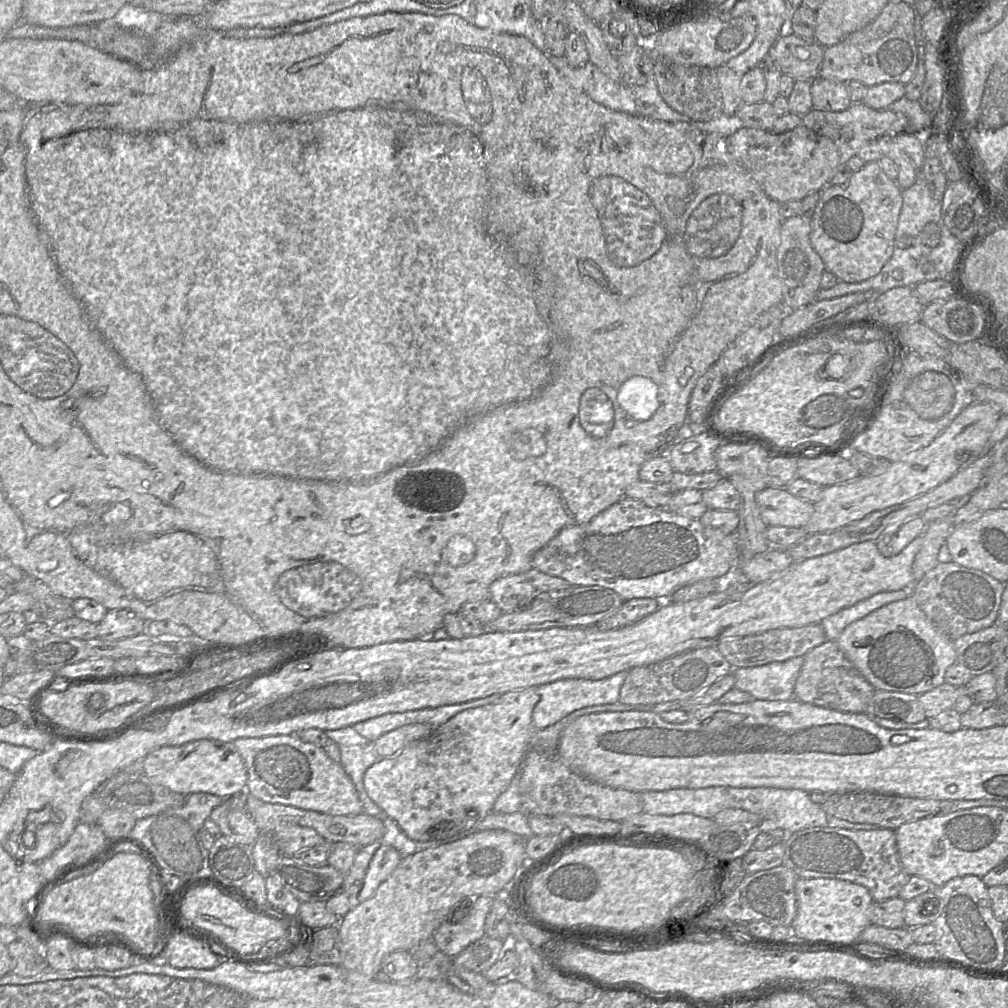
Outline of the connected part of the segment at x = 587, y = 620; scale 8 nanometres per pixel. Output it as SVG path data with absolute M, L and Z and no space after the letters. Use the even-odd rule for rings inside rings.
M570 586L569 588L556 591L539 593L533 603L526 609L514 613L502 613L491 624L485 625L489 630L503 632L522 632L542 630L548 628L581 628L596 626L600 621L617 611L624 600L613 590L602 586Z

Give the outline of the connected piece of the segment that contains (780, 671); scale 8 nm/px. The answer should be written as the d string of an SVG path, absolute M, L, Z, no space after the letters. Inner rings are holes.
M803 656L754 667L733 668L734 688L750 693L755 700L785 701L794 698L794 687L804 663Z

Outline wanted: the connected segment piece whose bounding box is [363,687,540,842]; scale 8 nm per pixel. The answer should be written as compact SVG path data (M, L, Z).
M527 687L501 695L496 703L456 714L428 738L413 741L397 754L370 766L363 778L367 795L414 841L440 840L471 829L493 810L496 799L520 771L524 757L531 749L535 730L533 710L539 700L538 687Z

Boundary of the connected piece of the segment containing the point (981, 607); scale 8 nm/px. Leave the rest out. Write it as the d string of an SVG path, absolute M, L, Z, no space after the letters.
M954 562L939 563L911 587L911 595L931 622L950 639L993 625L998 617L1004 584L990 575Z

